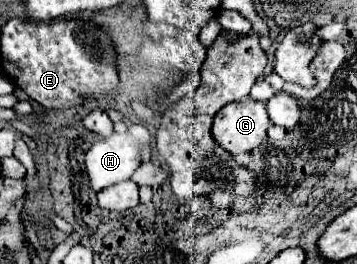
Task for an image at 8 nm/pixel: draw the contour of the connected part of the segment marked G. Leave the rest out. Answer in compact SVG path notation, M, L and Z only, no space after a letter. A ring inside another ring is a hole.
M251 97L225 105L213 121L215 141L231 155L247 153L267 139L271 119L265 103Z

